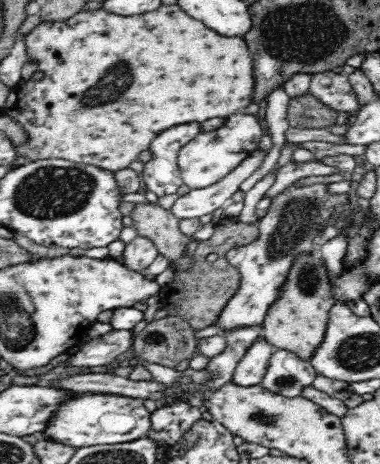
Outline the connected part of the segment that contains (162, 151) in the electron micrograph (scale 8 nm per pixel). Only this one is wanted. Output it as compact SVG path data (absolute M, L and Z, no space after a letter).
M199 123L175 125L155 134L149 144L151 159L143 164L141 172L144 190L153 191L158 197L176 193L183 185L178 166L179 151L201 133Z

